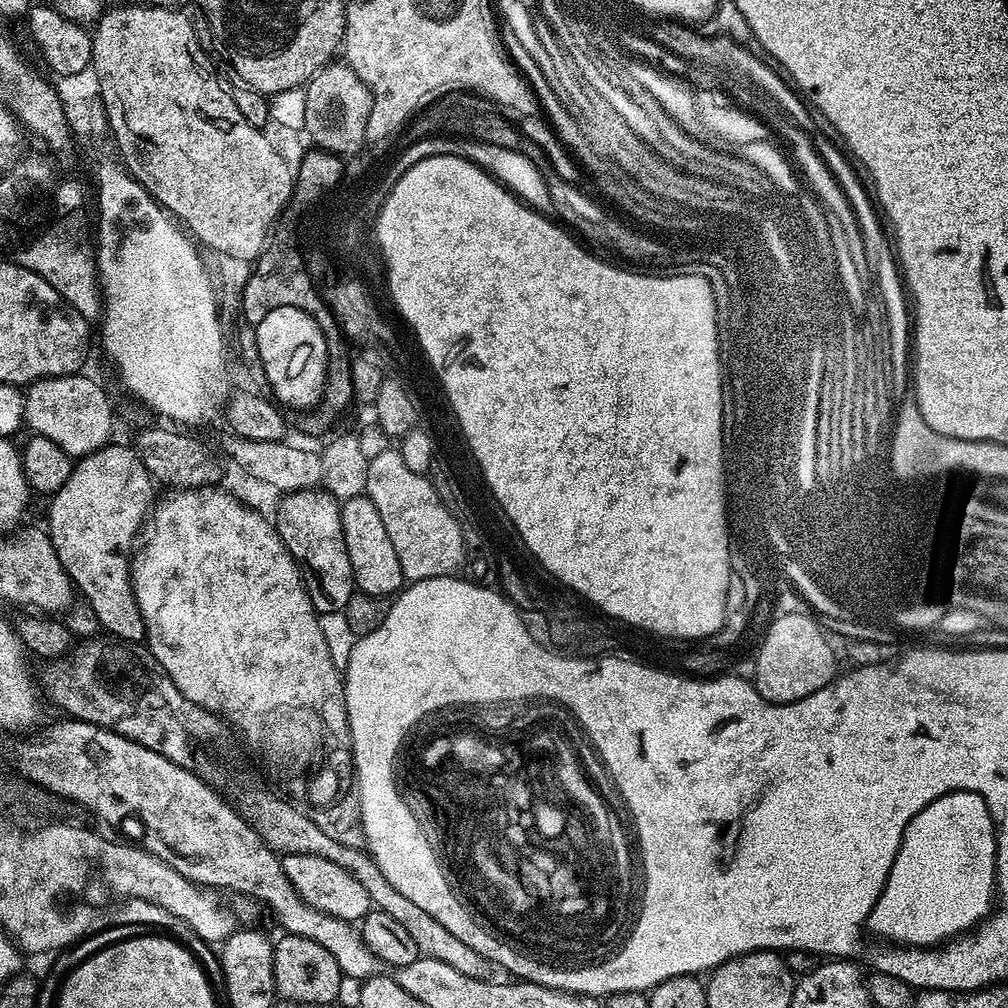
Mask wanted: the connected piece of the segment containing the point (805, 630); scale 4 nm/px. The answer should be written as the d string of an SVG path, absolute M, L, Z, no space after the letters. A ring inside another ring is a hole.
M811 615L802 619L776 624L774 634L768 639L766 650L755 667L756 689L775 704L793 704L831 684L837 675L836 656L824 637L824 632Z

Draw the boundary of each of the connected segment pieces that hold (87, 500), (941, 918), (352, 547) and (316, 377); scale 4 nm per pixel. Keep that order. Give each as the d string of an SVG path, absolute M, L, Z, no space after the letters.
M109 442L103 448L94 450L88 456L79 457L73 463L70 478L62 482L58 491L51 493L52 505L48 508L46 531L58 554L58 562L62 562L75 591L83 599L88 600L94 614L98 614L101 629L109 637L117 640L140 642L144 640L144 623L132 589L130 557L137 543L136 531L139 530L143 520L145 523L154 504L154 499L152 500L154 481L135 447L128 445L127 448L124 444L116 443Z
M948 792L942 798L930 802L906 826L902 834L902 842L898 846L898 854L892 863L892 871L888 874L888 880L884 884L884 892L878 898L876 905L868 915L867 931L874 932L878 936L886 936L902 946L940 946L945 942L973 929L981 923L993 911L994 893L996 892L996 823L992 820L990 810L986 802L976 792Z
M366 494L350 497L340 505L342 534L346 538L346 554L350 554L352 583L357 589L371 596L392 598L405 587L402 566L398 566L398 554L394 554L394 545L386 538L386 526L378 514L374 502Z
M278 306L259 320L256 324L256 330L258 354L261 355L262 366L268 379L268 388L275 403L285 409L304 408L300 410L311 410L315 408L324 392L326 362L328 361L326 338L322 334L318 322L314 322L314 318L310 318L310 314L306 310L298 310L294 306Z

